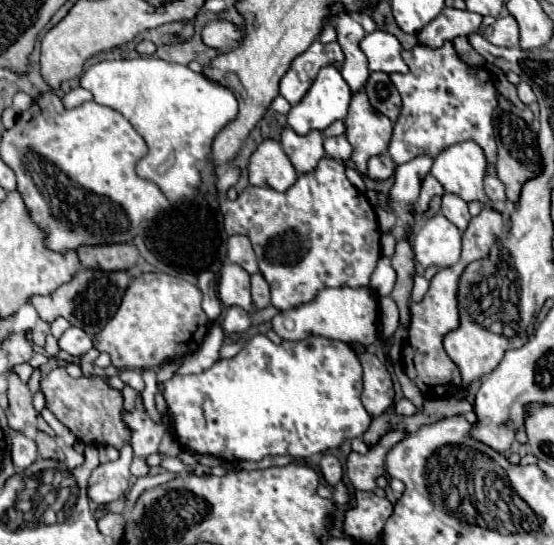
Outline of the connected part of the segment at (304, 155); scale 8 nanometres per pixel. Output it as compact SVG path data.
M286 128L282 132L282 148L298 174L312 172L318 166L320 158L326 156L322 146L322 134L318 130L312 130L306 136L298 136L294 130Z

